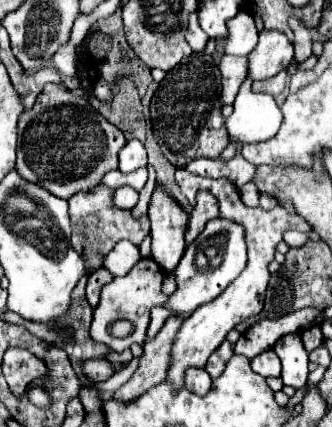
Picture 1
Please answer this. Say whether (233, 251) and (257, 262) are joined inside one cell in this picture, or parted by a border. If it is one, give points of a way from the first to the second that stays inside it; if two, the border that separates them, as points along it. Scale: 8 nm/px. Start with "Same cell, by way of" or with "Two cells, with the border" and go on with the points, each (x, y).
Two cells, with the border (233, 282), (235, 279), (238, 279), (239, 273), (242, 273), (242, 270), (246, 267), (248, 261), (246, 229), (244, 228), (244, 226)

